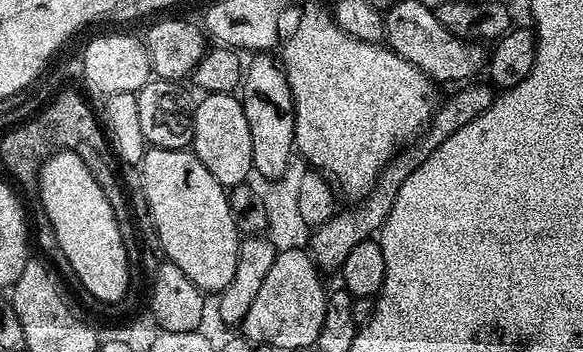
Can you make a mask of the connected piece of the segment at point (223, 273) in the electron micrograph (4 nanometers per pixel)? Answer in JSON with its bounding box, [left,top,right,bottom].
[138,147,241,293]

